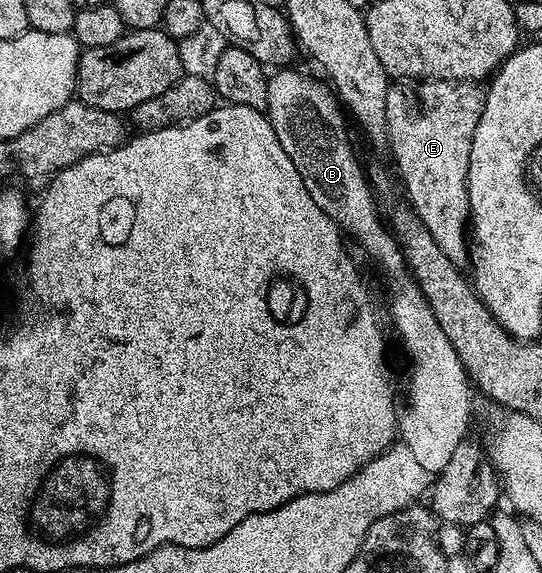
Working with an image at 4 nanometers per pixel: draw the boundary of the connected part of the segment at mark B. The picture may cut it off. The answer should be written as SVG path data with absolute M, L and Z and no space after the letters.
M290 66L269 77L268 102L264 109L270 117L270 124L276 130L276 138L280 138L280 146L292 158L292 166L300 170L300 178L304 178L304 186L312 194L312 202L320 206L330 218L338 223L338 227L351 241L355 240L376 263L382 264L382 268L394 279L394 293L390 296L390 320L398 334L399 340L405 352L411 357L410 388L408 390L409 405L406 414L399 419L399 433L401 441L412 450L416 462L425 468L426 472L437 474L451 461L460 442L467 437L470 426L470 412L472 410L472 396L470 388L472 384L466 373L466 368L460 362L455 347L448 340L447 334L441 329L436 320L436 314L432 312L432 306L426 301L426 295L422 293L418 285L414 283L409 271L407 271L406 257L402 255L402 248L394 239L387 221L380 215L380 204L370 187L367 169L362 168L358 161L358 152L350 141L350 132L346 129L347 113L340 103L337 95L332 91L329 83L321 84L302 72L293 72Z

